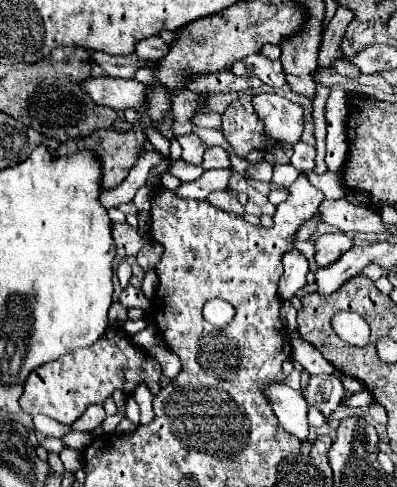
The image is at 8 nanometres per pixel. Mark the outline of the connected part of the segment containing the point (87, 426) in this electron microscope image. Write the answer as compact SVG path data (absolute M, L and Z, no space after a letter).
M91 405L71 427L77 431L93 431L105 419L103 405Z

